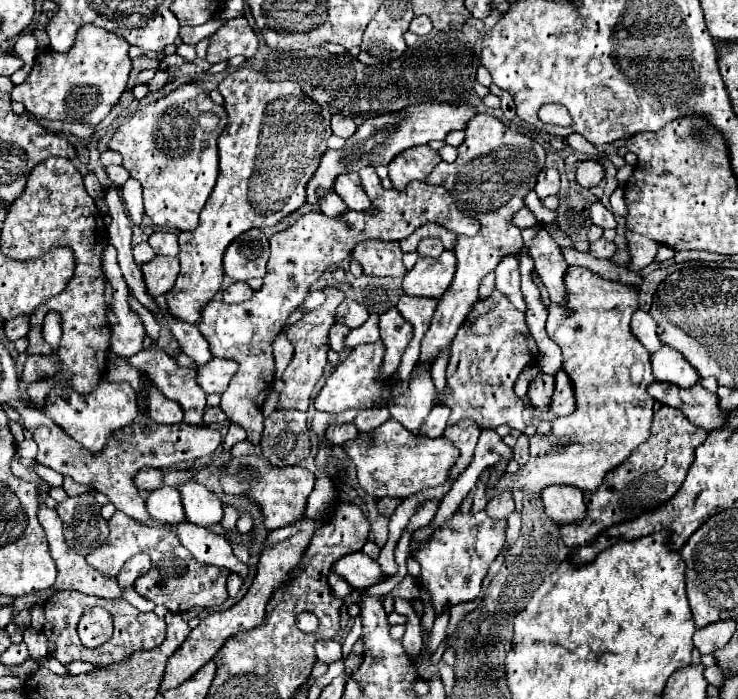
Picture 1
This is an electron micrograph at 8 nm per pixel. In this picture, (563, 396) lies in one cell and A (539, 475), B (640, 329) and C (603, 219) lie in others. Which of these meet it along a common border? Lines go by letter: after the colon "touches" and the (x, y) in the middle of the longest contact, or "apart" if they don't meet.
A: touches (574, 392)
B: apart
C: apart

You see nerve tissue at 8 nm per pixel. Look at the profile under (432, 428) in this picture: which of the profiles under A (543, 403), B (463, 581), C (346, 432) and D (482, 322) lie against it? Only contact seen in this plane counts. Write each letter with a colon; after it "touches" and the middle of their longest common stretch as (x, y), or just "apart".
A: apart
B: apart
C: apart
D: touches (450, 412)

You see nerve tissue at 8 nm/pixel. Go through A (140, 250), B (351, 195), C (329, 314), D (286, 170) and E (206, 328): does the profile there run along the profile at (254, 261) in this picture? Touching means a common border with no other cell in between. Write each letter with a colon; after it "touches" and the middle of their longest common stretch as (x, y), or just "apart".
A: apart
B: apart
C: apart
D: touches (231, 242)
E: touches (268, 257)

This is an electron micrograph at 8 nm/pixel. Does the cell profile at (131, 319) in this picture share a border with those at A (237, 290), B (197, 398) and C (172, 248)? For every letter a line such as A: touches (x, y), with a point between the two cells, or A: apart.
A: apart
B: touches (133, 354)
C: apart

